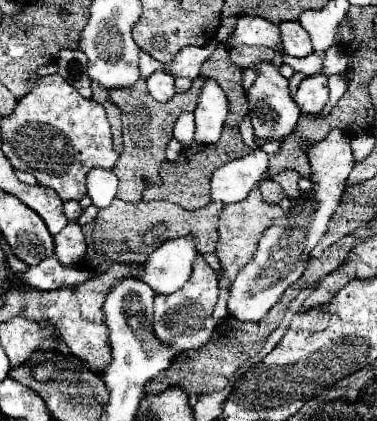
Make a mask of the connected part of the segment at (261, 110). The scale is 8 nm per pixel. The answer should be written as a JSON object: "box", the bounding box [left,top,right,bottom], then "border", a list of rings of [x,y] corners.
{"box":[246,61,300,143],"border":[[[264,61],[264,63],[258,63],[256,69],[258,69],[258,77],[256,77],[254,85],[250,87],[250,91],[246,95],[250,112],[248,115],[253,125],[254,135],[258,139],[264,139],[264,141],[282,143],[286,137],[290,137],[296,131],[300,109],[294,103],[294,99],[290,97],[288,81],[280,75],[278,67],[274,67],[272,63]]]}

